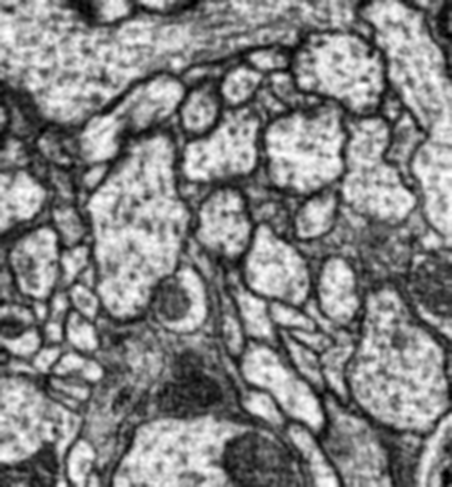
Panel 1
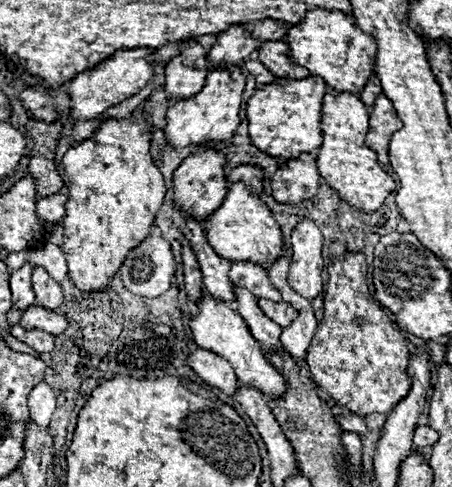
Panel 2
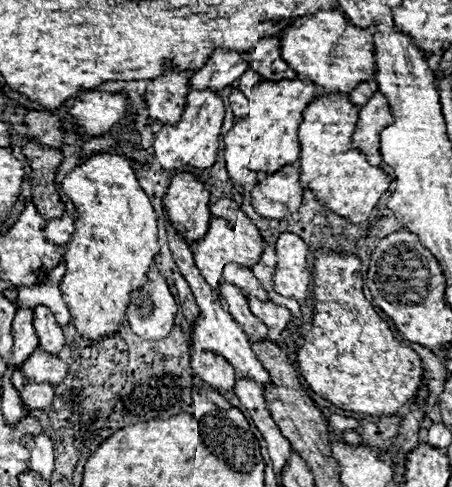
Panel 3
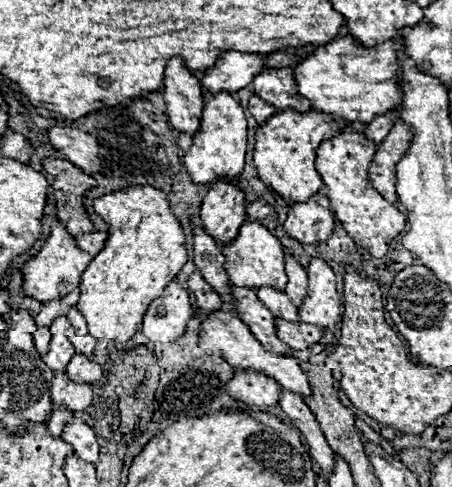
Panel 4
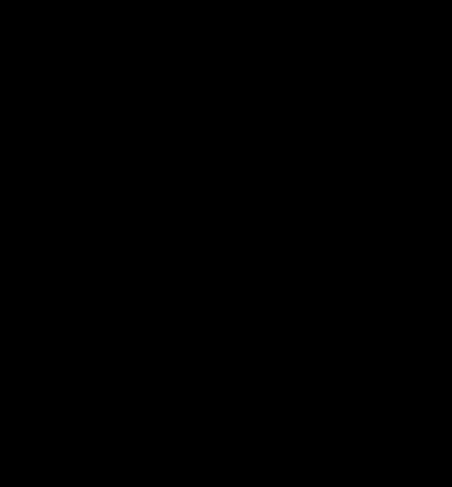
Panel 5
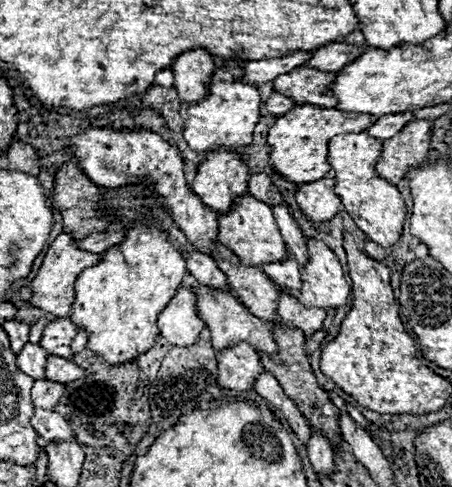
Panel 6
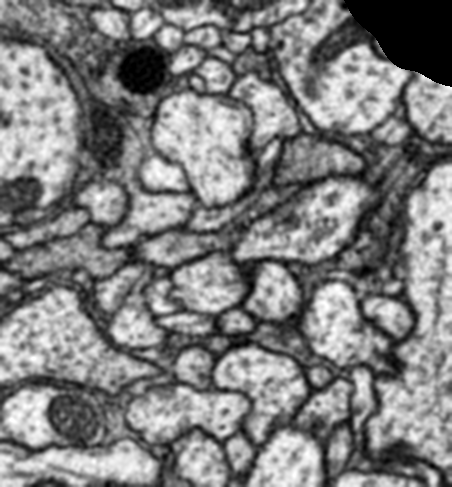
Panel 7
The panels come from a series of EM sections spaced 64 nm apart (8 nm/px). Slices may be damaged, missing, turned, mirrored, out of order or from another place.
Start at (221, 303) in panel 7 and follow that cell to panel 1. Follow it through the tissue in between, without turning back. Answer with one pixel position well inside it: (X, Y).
(273, 268)

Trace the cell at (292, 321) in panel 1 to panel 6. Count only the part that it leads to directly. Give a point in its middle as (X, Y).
(287, 275)

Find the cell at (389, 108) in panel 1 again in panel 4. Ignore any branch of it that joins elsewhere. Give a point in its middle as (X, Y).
(372, 224)

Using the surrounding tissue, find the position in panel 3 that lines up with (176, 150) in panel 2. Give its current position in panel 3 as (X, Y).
(163, 177)

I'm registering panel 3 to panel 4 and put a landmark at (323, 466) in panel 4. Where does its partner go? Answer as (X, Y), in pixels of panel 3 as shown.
(272, 449)

